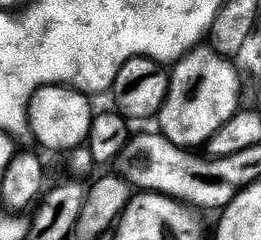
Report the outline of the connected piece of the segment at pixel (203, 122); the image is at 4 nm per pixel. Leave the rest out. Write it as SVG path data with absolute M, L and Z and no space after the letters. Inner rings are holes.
M202 44L178 59L170 74L170 91L156 119L157 129L177 146L202 148L233 120L240 109L242 82L231 59Z

